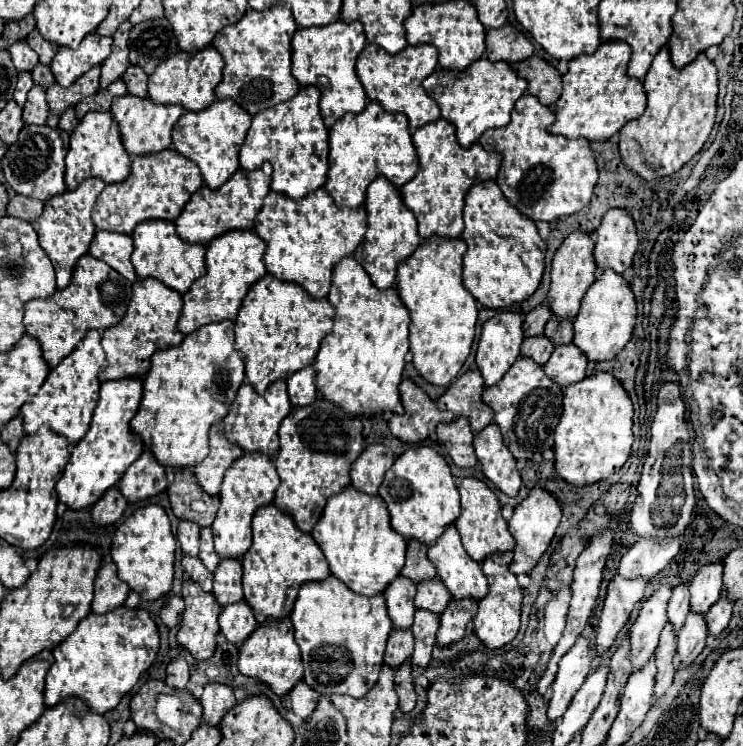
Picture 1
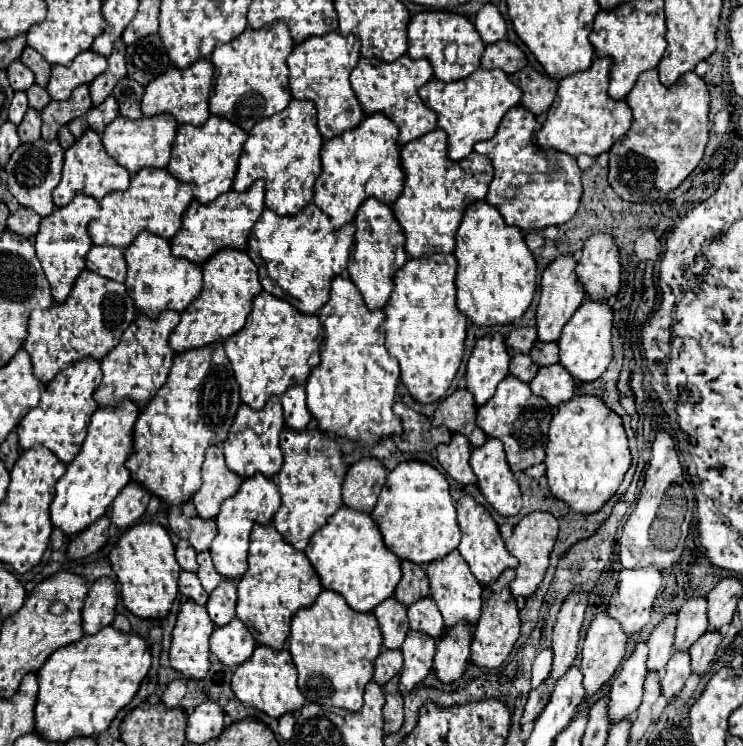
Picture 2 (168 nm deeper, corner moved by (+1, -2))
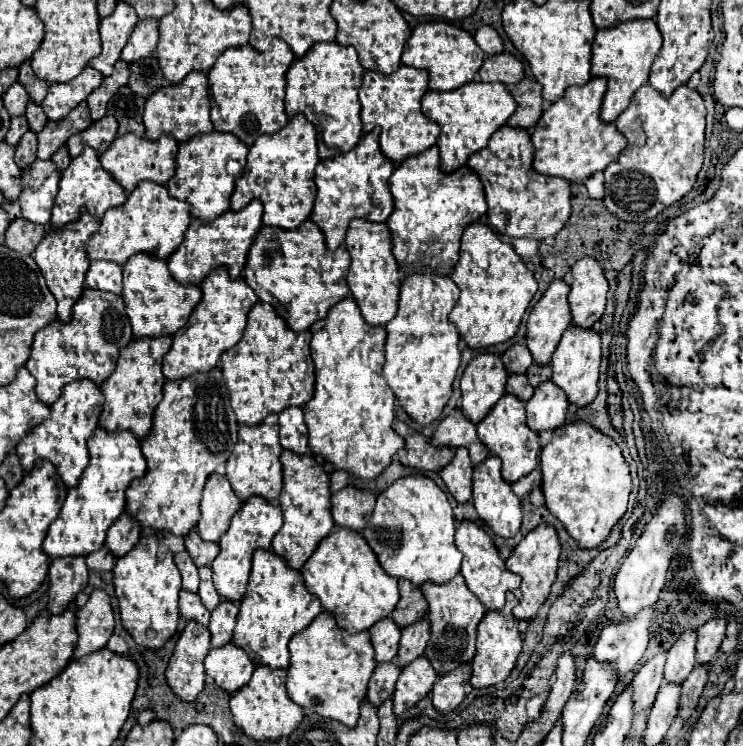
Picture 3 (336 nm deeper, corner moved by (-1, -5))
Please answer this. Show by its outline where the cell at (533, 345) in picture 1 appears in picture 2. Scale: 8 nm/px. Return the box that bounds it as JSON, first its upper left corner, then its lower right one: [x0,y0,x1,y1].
[510,353,538,383]

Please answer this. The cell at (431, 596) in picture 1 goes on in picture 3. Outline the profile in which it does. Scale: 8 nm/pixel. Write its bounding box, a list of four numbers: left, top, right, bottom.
[396,618,428,668]

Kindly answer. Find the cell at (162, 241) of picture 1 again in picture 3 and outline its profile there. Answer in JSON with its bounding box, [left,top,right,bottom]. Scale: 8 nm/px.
[122,254,202,338]

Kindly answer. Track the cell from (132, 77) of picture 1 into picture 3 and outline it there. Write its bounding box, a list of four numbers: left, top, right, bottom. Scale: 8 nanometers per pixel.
[108,86,144,138]

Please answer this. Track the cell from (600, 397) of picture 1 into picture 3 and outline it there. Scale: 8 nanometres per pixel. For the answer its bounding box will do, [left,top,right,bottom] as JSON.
[540,422,632,550]

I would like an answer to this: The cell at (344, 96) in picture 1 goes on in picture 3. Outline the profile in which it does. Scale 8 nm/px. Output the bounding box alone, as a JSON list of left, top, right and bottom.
[286,42,364,160]

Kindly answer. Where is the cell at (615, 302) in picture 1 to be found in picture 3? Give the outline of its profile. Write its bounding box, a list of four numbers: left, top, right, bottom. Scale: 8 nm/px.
[552,326,600,406]

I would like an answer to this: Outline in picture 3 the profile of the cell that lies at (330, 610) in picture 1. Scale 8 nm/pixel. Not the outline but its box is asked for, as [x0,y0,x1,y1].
[286,612,376,728]

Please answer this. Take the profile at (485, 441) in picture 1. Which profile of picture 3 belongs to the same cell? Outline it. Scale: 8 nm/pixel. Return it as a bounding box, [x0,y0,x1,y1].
[472,456,522,538]

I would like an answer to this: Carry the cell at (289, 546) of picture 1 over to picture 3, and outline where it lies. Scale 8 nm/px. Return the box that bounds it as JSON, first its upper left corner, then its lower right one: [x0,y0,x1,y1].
[232,550,322,668]

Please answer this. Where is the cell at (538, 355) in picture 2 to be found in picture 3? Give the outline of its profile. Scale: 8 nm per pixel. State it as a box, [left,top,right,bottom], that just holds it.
[526,364,552,388]

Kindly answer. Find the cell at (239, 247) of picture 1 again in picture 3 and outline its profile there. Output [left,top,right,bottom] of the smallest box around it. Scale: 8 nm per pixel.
[162,270,256,380]

